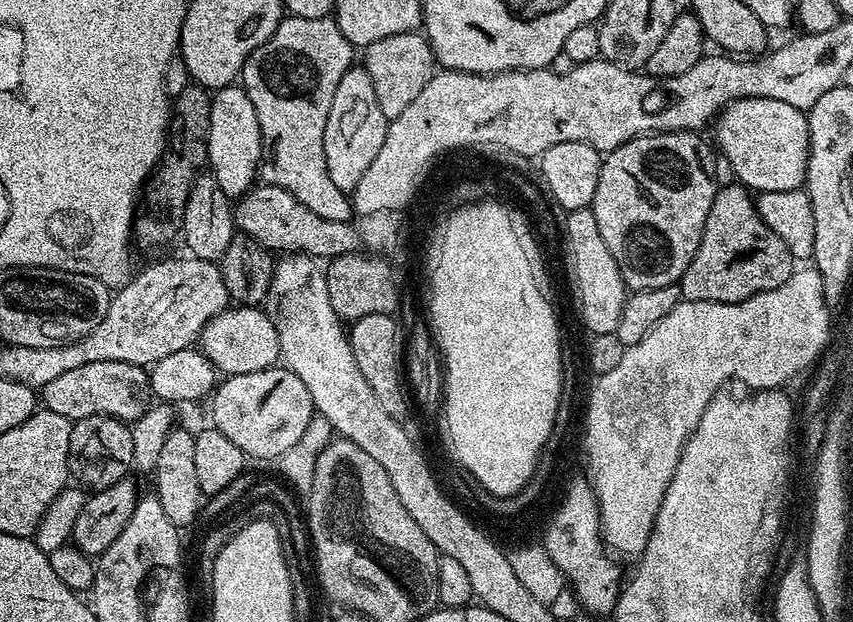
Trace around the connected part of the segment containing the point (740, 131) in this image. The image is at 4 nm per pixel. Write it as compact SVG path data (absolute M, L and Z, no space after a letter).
M777 99L733 100L717 117L715 147L724 151L737 181L757 193L804 188L808 178L808 117L801 108Z

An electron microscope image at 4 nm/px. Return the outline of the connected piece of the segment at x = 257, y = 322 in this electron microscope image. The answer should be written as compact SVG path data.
M260 306L225 308L200 331L198 348L216 367L217 373L224 376L266 370L281 359L278 330L274 330L272 317Z

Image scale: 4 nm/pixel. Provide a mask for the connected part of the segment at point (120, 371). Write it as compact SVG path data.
M122 361L91 362L51 379L42 389L42 404L47 411L62 414L73 422L92 415L112 416L125 422L138 419L148 406L148 372L141 365Z

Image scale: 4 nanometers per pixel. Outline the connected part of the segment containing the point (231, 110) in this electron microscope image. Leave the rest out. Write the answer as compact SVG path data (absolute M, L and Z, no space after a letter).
M240 86L219 89L211 99L208 136L210 173L229 198L239 198L258 180L262 154L258 114L254 114L254 102L250 102L250 98Z

